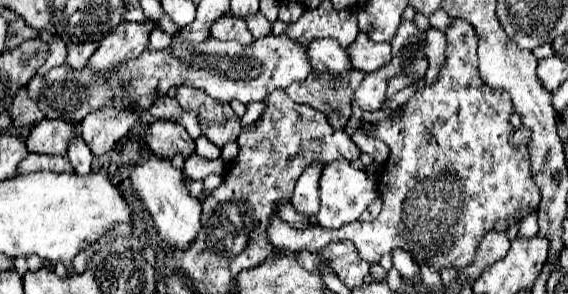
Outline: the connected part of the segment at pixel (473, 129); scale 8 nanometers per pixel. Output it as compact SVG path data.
M454 20L452 26L444 32L446 34L446 62L432 86L424 86L418 90L412 100L406 102L404 114L400 118L386 118L378 124L374 122L358 122L358 126L372 136L380 138L388 148L388 164L384 164L384 172L380 176L380 198L382 198L382 212L372 222L350 222L338 230L328 230L322 226L308 226L306 230L296 230L278 216L270 218L268 238L270 242L288 252L308 250L320 252L330 240L352 240L358 248L358 254L370 262L378 264L384 254L392 254L396 248L402 248L412 254L418 266L432 266L436 270L456 268L462 270L474 262L476 248L480 240L494 228L496 220L506 220L516 224L514 214L520 210L536 210L540 204L540 190L530 174L530 158L526 146L512 146L508 136L512 132L510 116L514 114L514 106L510 104L510 96L502 88L488 86L478 72L478 58L476 58L476 44L478 36L470 22Z

